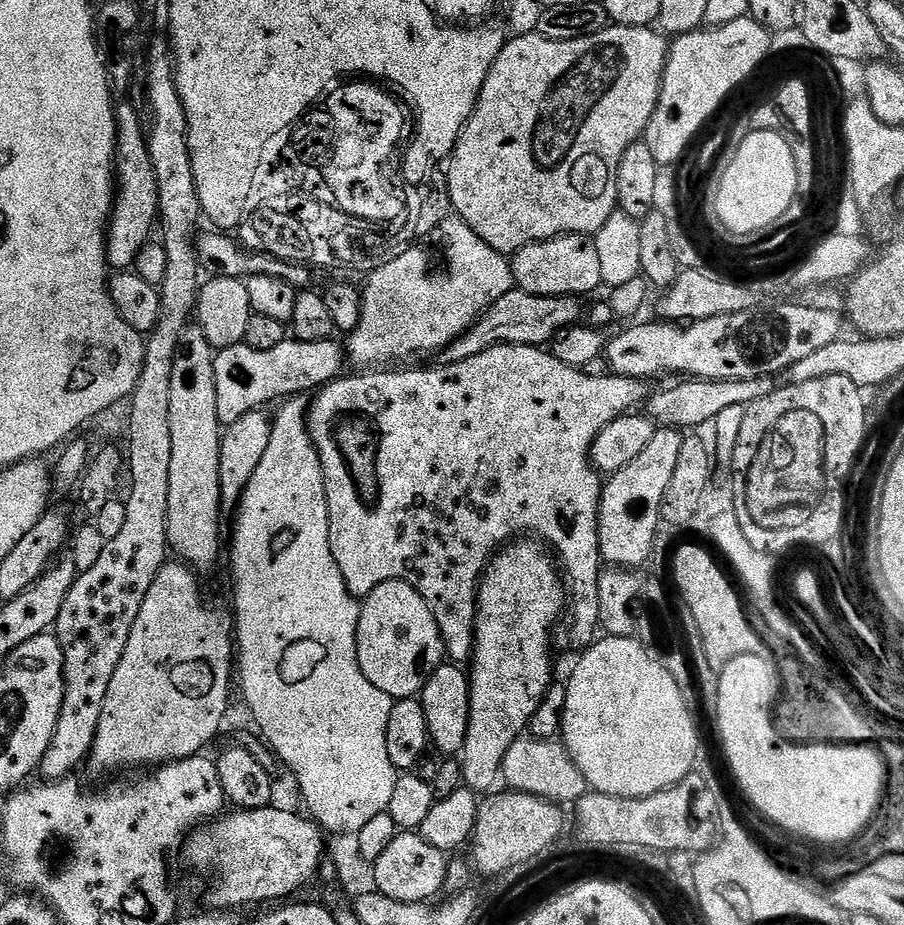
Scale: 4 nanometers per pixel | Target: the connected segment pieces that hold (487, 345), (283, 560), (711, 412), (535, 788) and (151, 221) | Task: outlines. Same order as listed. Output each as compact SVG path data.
M513 287L511 292L502 294L498 302L490 305L461 336L454 338L454 342L440 349L439 363L466 362L466 358L474 358L474 354L482 354L482 350L490 350L499 344L517 344L531 348L551 345L561 332L581 323L586 312L584 303L578 296L539 296Z
M303 395L285 399L277 407L280 409L274 412L270 446L258 465L258 470L254 470L254 478L250 478L250 486L244 491L234 513L236 525L232 528L232 600L236 603L234 639L238 649L238 688L239 691L240 688L244 691L244 700L256 719L255 727L259 735L279 756L281 765L296 775L300 792L308 803L307 811L311 819L328 834L358 833L375 817L387 813L390 798L394 798L398 769L390 762L390 753L386 750L386 722L390 722L390 710L394 701L390 694L386 694L386 690L378 690L378 686L374 686L374 682L370 682L370 678L362 674L362 666L358 662L358 618L361 601L350 594L342 578L342 570L338 570L338 562L334 562L334 554L330 550L328 491L316 444L308 433L309 407L309 401Z
M771 376L749 380L698 380L684 378L665 392L653 391L646 401L646 412L659 427L681 430L700 430L703 424L711 425L718 414L728 406L753 404L776 391L778 384Z
M516 740L514 746L506 750L502 780L513 792L528 792L532 796L540 796L543 800L550 800L561 806L575 805L577 800L587 796L590 791L582 770L578 770L574 758L570 758L563 743L556 740Z
M121 99L116 106L116 148L128 152L128 180L123 180L114 192L112 219L108 221L108 267L128 270L133 267L138 254L153 239L152 227L160 219L158 178L148 149L146 124L140 121L140 112L130 101Z

